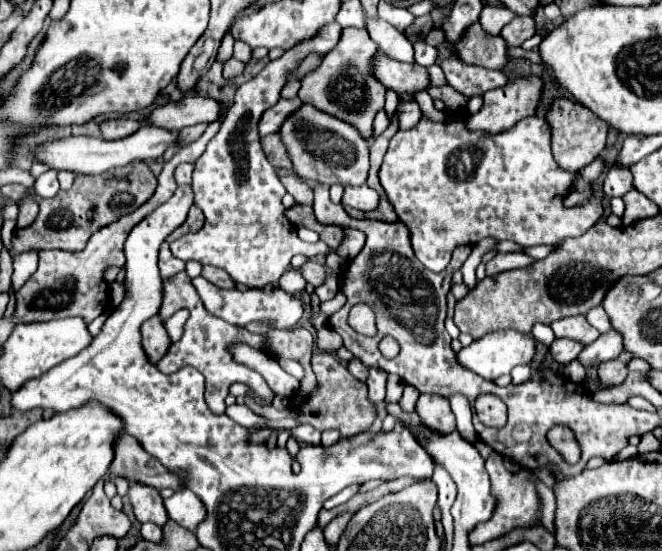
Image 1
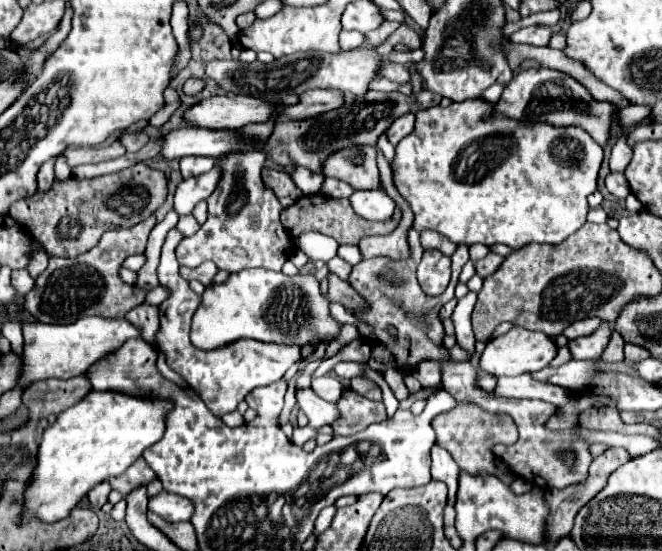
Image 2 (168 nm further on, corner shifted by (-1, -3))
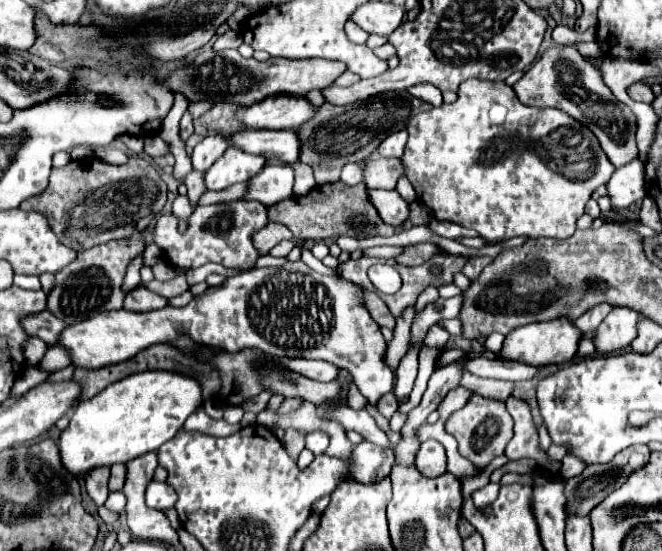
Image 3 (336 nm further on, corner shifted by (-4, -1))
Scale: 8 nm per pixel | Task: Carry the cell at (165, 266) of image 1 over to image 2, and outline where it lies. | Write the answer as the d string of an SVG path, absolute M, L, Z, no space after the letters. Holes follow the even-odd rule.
M180 217L180 221L176 223L176 231L180 231L182 235L192 235L196 229L200 229L200 225L196 223L196 219L190 217Z

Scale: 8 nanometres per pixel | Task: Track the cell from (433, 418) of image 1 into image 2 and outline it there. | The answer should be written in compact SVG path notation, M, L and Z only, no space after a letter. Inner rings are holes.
M460 403L456 409L436 415L432 419L432 427L436 431L436 443L454 457L454 461L458 463L460 469L472 471L472 473L476 473L480 469L486 469L490 473L494 471L494 465L492 465L494 455L490 451L492 445L496 445L496 443L510 445L510 443L518 441L518 429L510 417L484 413L476 405L470 405L470 403Z

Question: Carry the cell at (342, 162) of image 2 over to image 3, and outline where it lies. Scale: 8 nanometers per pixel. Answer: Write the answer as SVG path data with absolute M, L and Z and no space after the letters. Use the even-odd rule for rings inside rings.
M369 159L365 169L365 185L369 189L395 189L399 177L405 175L401 159Z

